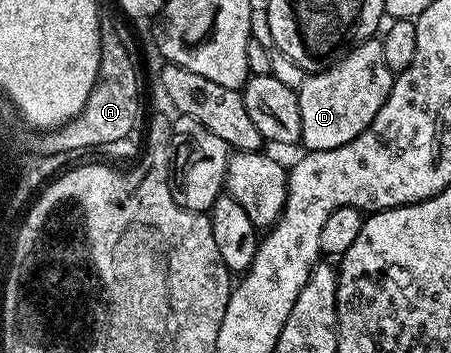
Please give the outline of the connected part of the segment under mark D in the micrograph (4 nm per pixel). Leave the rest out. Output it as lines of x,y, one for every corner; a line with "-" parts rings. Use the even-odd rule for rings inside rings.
373,36
360,46
355,46
340,62
334,63
329,70
317,70
305,77
298,91
298,108
302,112
302,132
300,142
305,151
329,150
342,148
342,144
350,144
378,116
378,108
386,104
390,96
394,72
386,64
386,56
382,56
380,38

